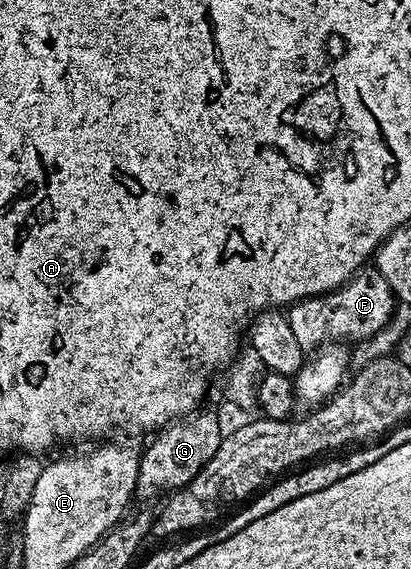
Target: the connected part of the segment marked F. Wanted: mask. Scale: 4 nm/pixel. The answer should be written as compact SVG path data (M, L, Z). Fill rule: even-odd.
M365 268L328 294L306 298L303 302L293 302L287 307L286 313L298 344L302 344L305 352L311 352L329 340L361 340L374 337L392 318L393 309L394 295L382 272L375 268Z

